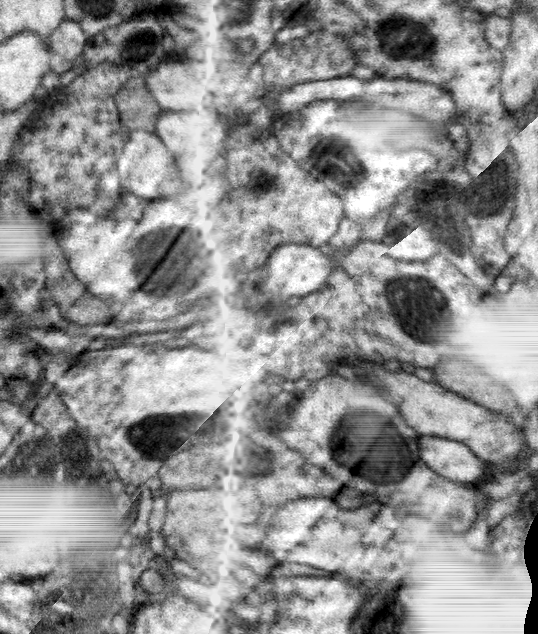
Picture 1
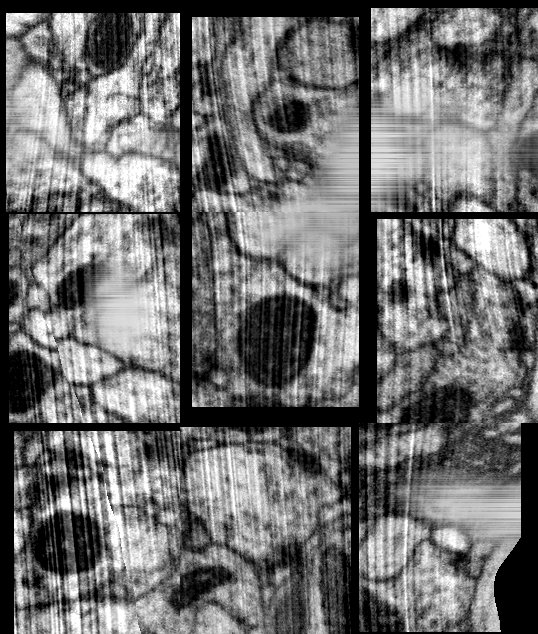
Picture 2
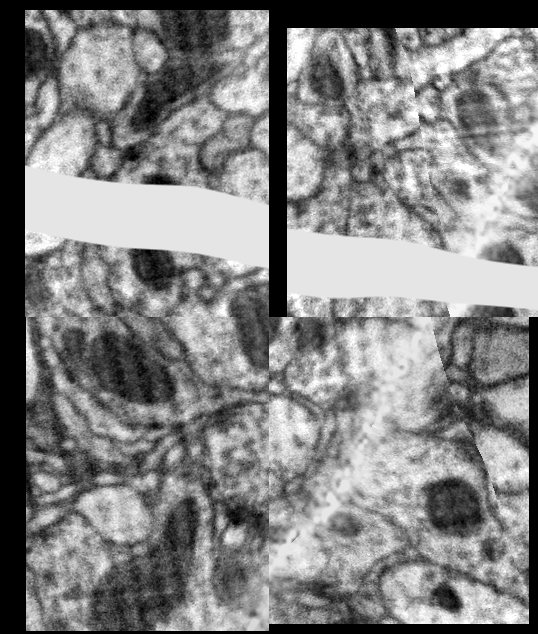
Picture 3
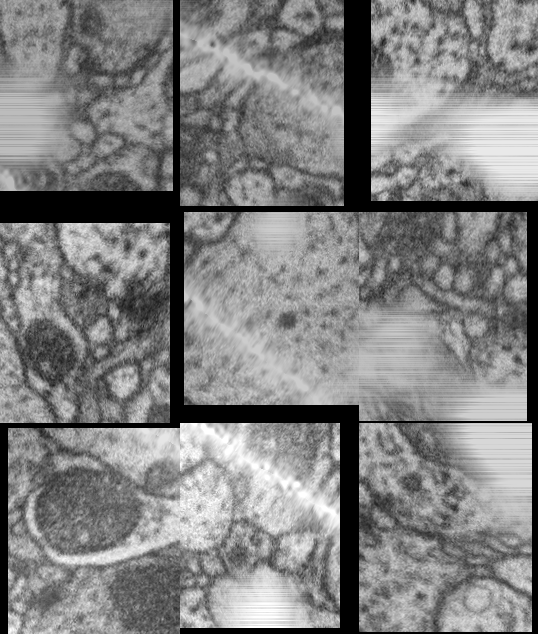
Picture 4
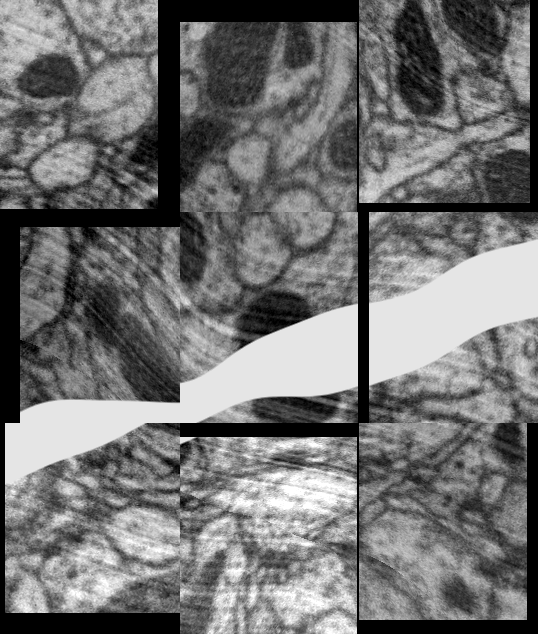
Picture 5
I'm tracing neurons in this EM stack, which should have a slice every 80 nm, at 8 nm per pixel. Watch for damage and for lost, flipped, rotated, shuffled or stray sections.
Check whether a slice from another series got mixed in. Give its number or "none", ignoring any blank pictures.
4

